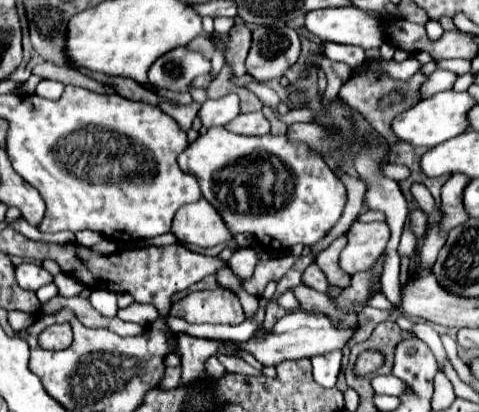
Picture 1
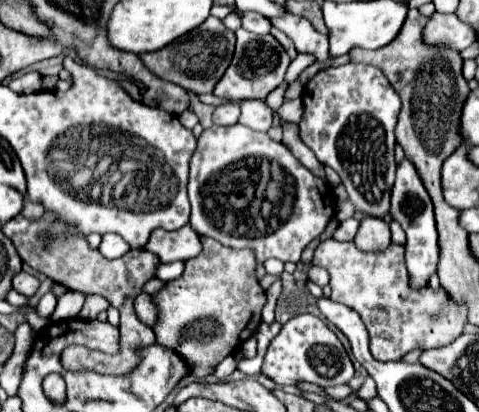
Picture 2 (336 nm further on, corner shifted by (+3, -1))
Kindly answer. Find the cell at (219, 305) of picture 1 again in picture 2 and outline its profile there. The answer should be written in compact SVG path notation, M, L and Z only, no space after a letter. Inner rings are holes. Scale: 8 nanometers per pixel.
M201 236L201 242L203 252L185 262L183 276L167 282L167 286L153 296L159 306L159 318L153 326L157 342L183 352L181 356L189 360L191 374L197 378L209 376L225 356L257 332L265 304L265 292L255 278L257 262L253 260L253 252L237 252L205 236Z

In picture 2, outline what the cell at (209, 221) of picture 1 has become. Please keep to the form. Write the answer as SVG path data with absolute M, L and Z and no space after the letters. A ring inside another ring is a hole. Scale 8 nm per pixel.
M189 224L179 230L163 230L157 228L151 232L149 242L145 246L149 252L157 254L161 262L175 262L175 260L189 260L203 250L201 238Z

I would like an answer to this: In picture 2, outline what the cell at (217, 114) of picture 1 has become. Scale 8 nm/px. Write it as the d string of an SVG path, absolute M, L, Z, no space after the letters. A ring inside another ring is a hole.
M223 104L217 106L213 112L213 124L217 126L233 126L239 120L239 106L237 104Z

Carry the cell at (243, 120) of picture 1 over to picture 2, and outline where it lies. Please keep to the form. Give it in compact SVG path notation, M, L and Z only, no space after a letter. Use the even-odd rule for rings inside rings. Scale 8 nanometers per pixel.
M245 100L241 104L239 124L249 126L253 130L267 132L271 128L271 124L273 124L273 112L263 100Z

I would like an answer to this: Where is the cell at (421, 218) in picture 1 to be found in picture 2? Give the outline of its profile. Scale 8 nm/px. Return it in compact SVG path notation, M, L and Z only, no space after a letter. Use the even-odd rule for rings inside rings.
M405 158L397 166L397 180L391 192L391 216L401 224L401 228L407 234L407 244L405 244L405 264L409 270L409 286L415 290L421 290L429 284L429 278L437 272L439 264L439 234L435 226L435 214L433 214L433 204L431 198L421 184L421 178L417 176L417 170L413 164Z

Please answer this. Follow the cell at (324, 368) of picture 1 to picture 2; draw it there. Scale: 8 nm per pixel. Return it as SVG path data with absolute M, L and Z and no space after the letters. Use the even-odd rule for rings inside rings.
M299 314L291 318L281 328L281 332L271 340L261 372L271 380L275 380L279 386L285 384L293 386L295 380L305 380L329 388L329 386L347 384L353 378L355 368L339 338L331 332L331 328L321 318L313 314Z

